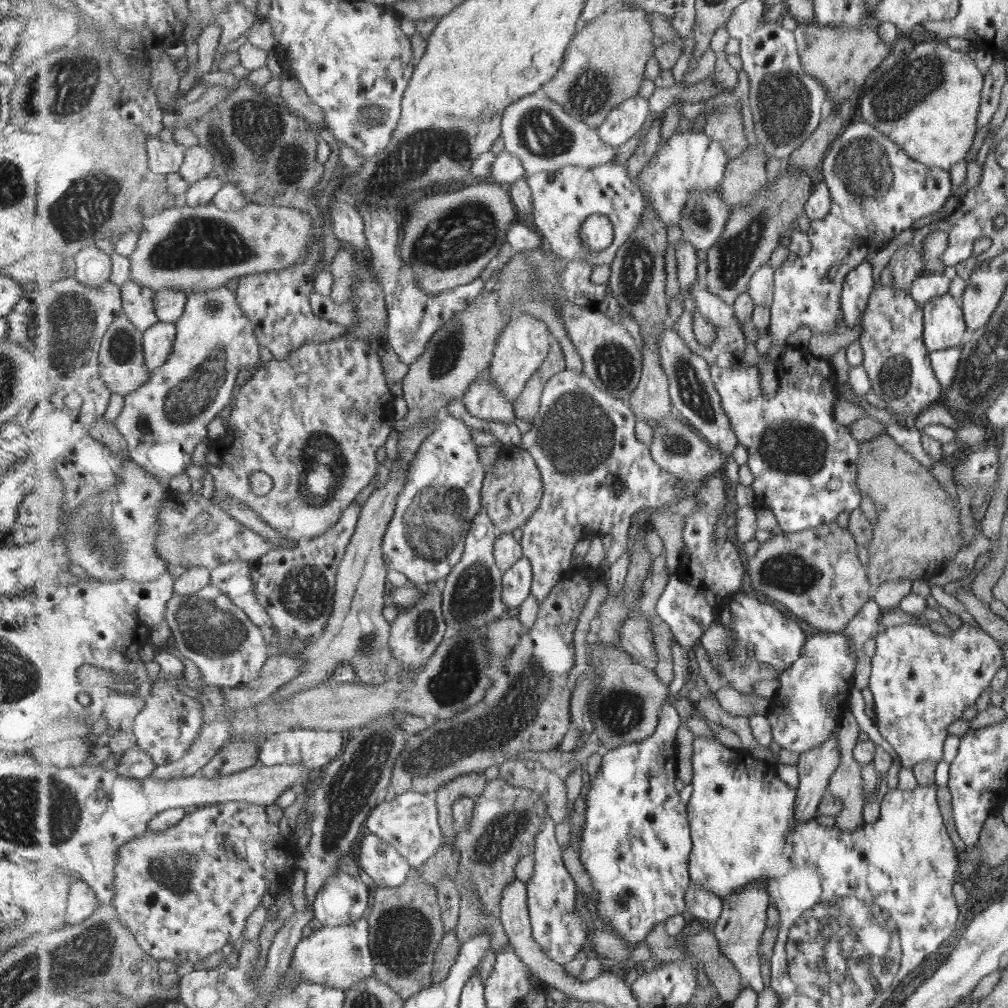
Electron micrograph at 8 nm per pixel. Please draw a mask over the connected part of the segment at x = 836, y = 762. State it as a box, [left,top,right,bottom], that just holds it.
[796,728,841,822]

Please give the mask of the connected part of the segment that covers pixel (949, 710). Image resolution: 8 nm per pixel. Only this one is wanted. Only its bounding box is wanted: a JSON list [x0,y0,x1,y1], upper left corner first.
[870,623,1006,770]

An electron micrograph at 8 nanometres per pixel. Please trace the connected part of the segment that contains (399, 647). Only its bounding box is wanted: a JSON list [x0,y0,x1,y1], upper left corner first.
[391,583,448,673]

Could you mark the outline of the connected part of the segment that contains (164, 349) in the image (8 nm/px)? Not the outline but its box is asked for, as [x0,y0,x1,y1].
[144,321,177,373]

